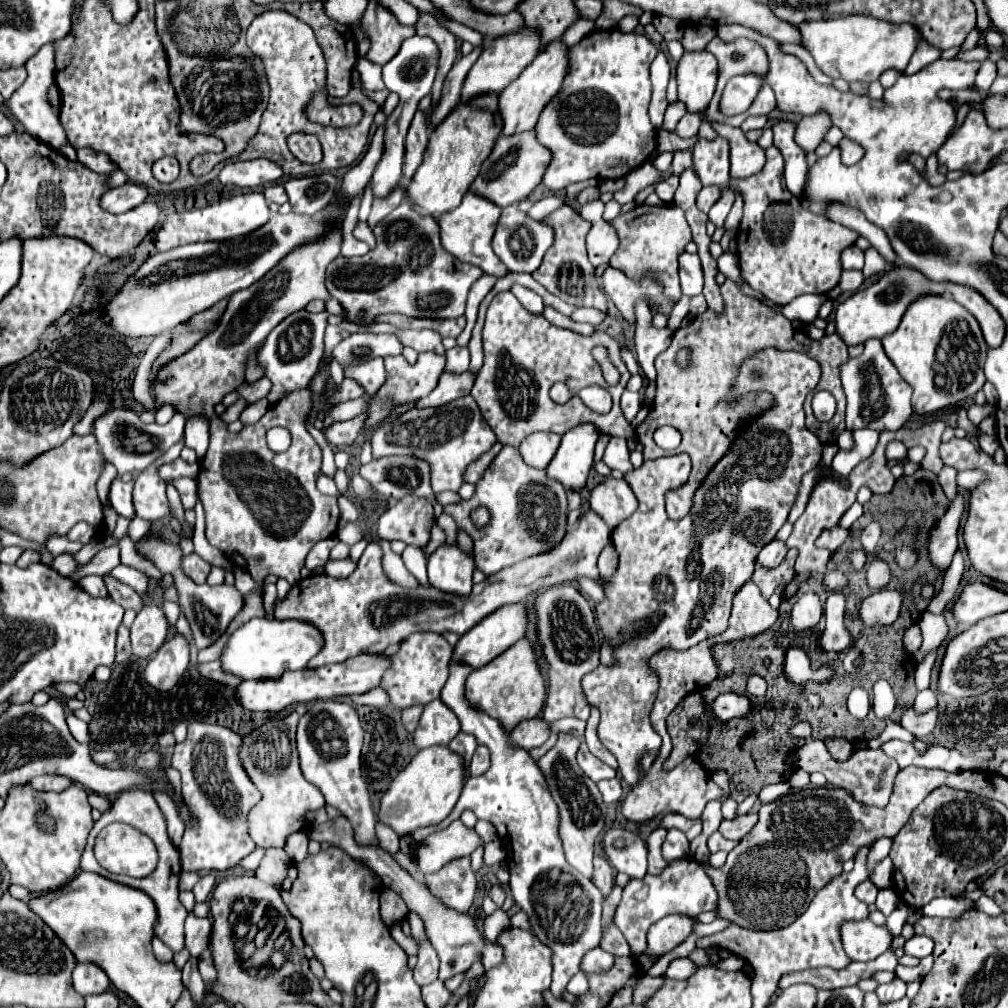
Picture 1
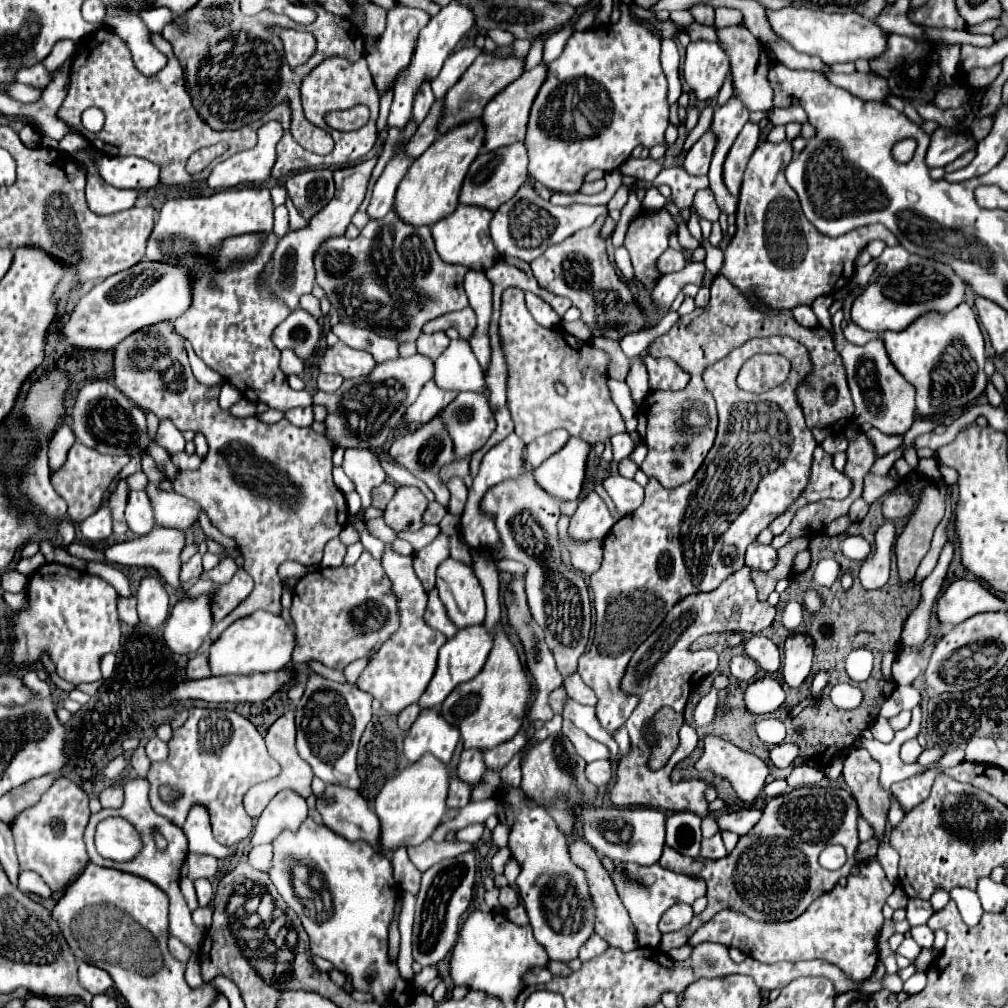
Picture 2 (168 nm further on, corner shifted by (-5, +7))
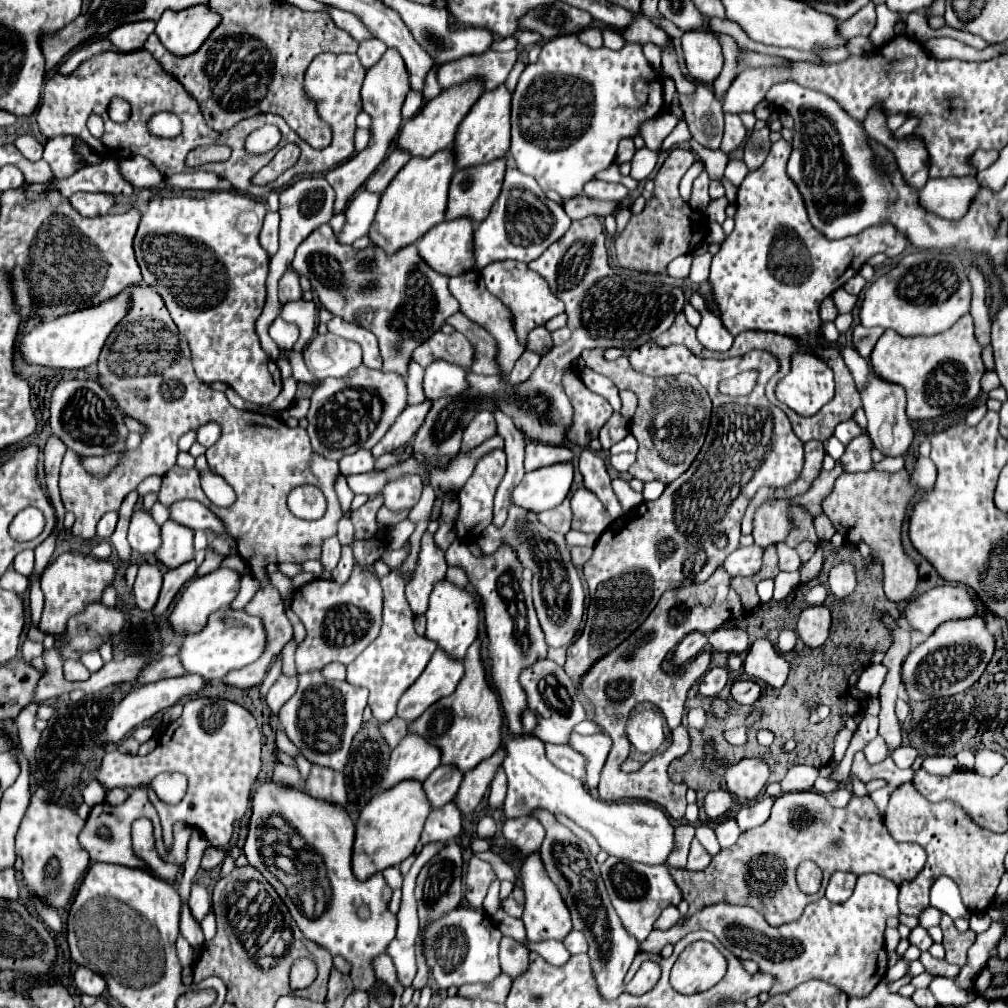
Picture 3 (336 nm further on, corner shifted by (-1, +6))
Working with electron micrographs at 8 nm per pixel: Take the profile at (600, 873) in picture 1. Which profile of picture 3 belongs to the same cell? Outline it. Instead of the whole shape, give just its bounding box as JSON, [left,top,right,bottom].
[531,809,639,1001]

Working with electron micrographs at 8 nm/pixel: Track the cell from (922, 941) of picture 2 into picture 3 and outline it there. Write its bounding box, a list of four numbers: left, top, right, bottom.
[909,927,933,951]

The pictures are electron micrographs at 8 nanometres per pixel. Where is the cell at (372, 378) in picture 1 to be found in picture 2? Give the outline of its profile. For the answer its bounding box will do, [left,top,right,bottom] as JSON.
[319,342,377,378]

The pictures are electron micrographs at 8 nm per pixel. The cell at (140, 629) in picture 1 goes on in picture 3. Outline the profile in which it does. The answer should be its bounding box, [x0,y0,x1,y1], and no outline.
[133,563,163,611]

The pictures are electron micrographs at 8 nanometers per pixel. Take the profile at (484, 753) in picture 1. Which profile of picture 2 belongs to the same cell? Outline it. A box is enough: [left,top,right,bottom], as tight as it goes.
[459,748,485,784]

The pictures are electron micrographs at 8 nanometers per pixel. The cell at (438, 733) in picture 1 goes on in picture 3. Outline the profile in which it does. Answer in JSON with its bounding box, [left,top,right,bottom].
[381,735,439,789]

